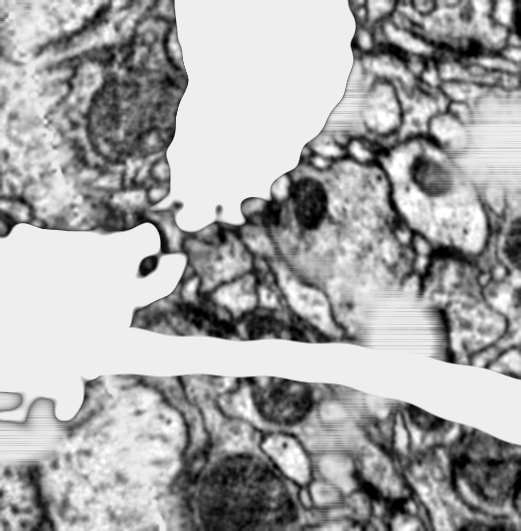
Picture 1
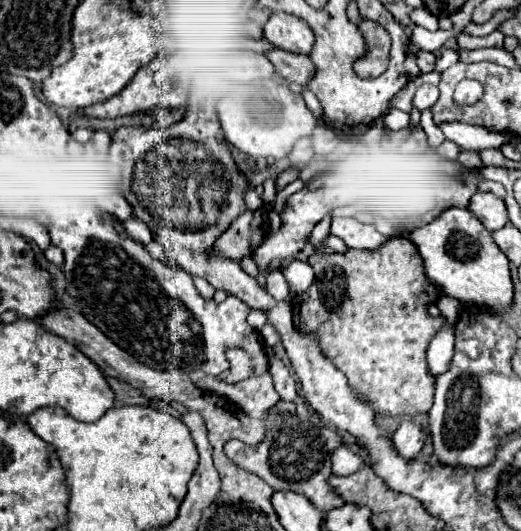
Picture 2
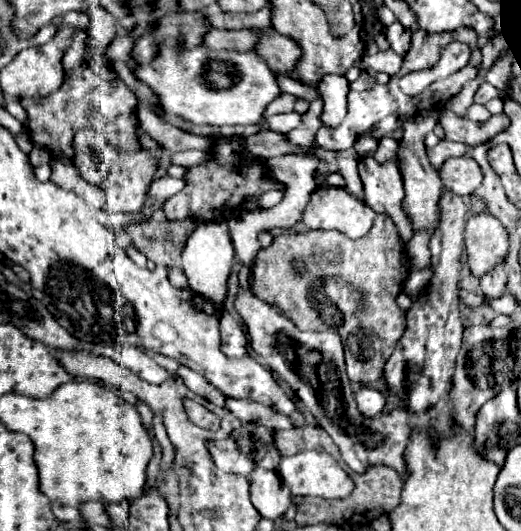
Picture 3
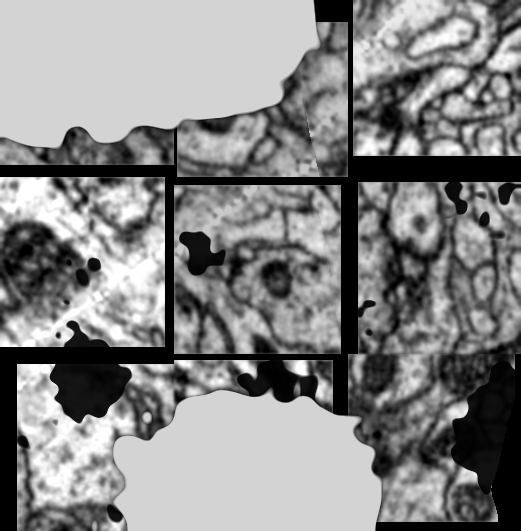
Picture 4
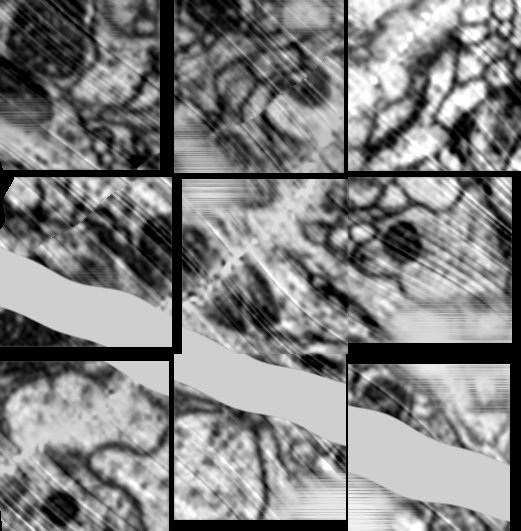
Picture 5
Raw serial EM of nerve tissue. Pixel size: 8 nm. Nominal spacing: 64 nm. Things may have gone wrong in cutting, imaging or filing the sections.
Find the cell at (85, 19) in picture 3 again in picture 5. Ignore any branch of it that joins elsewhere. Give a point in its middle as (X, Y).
(146, 24)

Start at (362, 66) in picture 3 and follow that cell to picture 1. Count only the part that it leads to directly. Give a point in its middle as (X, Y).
(381, 2)

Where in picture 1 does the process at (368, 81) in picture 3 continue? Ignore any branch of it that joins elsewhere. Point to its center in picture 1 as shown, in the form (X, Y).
(365, 41)

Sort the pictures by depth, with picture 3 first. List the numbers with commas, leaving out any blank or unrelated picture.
3, 4, 5, 2, 1

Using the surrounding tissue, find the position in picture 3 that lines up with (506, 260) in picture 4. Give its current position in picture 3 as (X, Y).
(515, 242)

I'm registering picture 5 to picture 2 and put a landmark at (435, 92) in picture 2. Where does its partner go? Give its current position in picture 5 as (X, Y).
(510, 4)

